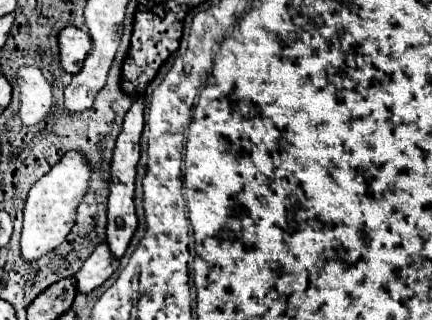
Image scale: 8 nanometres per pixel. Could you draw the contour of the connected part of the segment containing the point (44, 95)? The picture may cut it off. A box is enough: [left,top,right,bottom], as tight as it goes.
[19,66,53,126]

